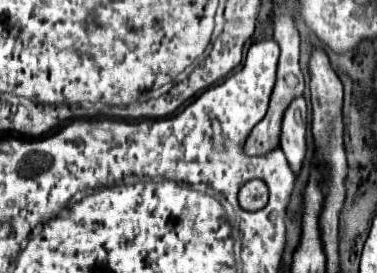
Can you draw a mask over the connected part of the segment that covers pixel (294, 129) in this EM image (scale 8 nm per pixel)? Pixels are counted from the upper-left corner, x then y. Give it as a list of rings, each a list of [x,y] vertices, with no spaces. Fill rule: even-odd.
[[[304,97],[292,99],[282,117],[280,147],[294,173],[300,171],[306,155],[306,101]]]

